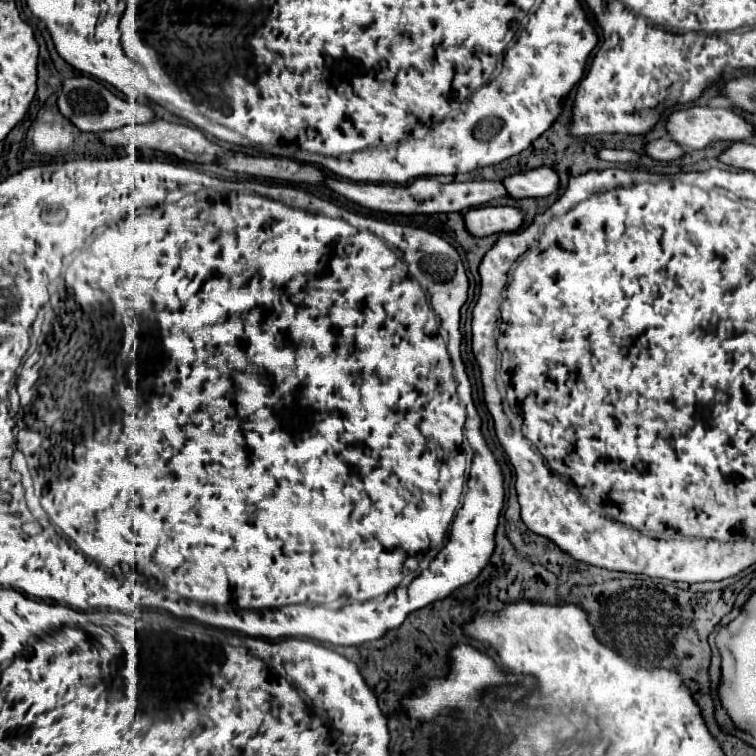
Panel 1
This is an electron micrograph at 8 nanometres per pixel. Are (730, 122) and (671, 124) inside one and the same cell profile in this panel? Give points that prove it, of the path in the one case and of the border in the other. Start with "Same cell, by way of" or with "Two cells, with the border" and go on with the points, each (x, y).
Same cell, by way of (725, 122)

